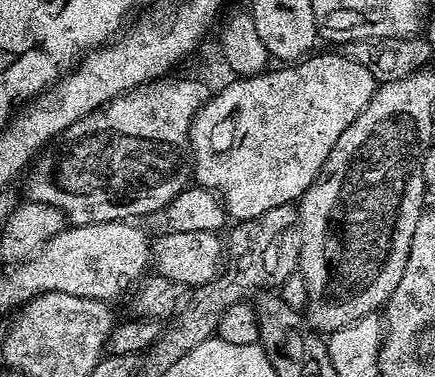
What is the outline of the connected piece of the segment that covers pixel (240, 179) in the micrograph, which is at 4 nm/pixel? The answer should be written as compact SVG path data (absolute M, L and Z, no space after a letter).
M337 52L337 54L316 54L306 56L296 64L285 64L277 68L281 70L269 68L262 73L253 74L249 77L234 77L232 79L234 82L227 83L218 94L217 91L210 93L209 99L199 108L189 133L189 148L195 155L195 161L191 166L191 174L196 185L204 186L206 190L213 191L225 203L230 219L237 222L251 220L253 217L260 217L273 208L278 208L279 205L293 204L302 198L307 192L307 188L315 180L315 176L319 176L327 156L331 156L331 148L335 148L335 140L339 140L339 136L343 136L343 132L347 132L347 128L355 120L355 116L359 116L359 112L363 112L363 108L367 108L373 91L377 89L379 85L377 79L371 76L371 72L367 72L367 68L363 68L363 64L359 64L353 58L346 58L344 53L341 52Z

